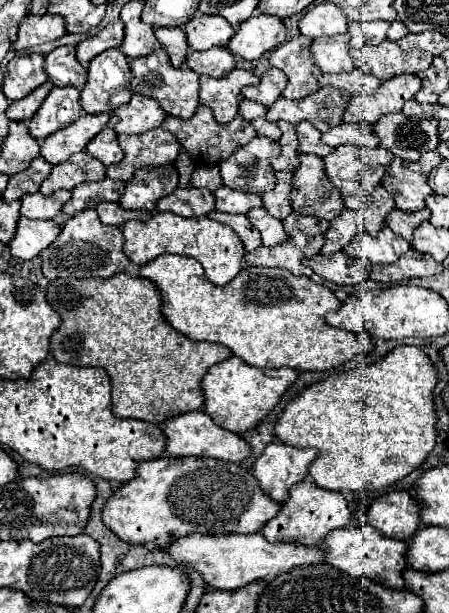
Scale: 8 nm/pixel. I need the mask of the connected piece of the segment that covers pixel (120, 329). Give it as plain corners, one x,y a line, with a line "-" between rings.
119,274
113,278
85,278
85,280
53,280
47,286
47,302
61,316
61,326
51,336
51,354
61,364
95,366
103,368
111,376
113,386
113,414
123,418
147,420
163,424
173,416
181,416
203,408
201,380
207,370
231,356
231,350
223,344
195,342
177,332
161,312
163,296
159,288
141,276

